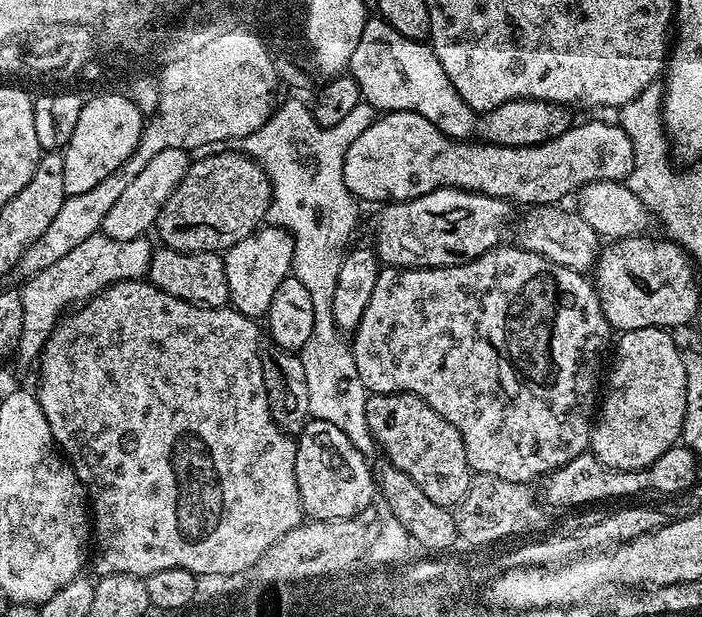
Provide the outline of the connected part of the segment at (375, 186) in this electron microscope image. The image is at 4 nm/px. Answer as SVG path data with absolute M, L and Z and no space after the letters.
M386 112L383 113L373 124L358 134L358 138L354 138L354 142L350 142L350 150L346 150L346 158L344 159L344 181L349 190L357 201L364 200L380 200L379 202L395 202L398 200L413 200L422 194L430 194L439 188L461 188L467 192L477 192L478 194L486 194L490 198L498 198L506 200L513 206L556 206L568 196L579 192L582 186L586 186L595 180L618 180L627 181L632 167L634 166L634 146L630 146L630 138L626 138L626 134L620 128L619 123L603 124L600 120L588 120L585 124L573 123L565 132L558 134L552 140L547 140L541 144L531 144L530 146L502 146L501 144L486 144L483 142L461 142L452 139L442 130L438 130L438 126L434 126L434 122L430 122L426 118L422 118L422 114L414 114L413 112Z

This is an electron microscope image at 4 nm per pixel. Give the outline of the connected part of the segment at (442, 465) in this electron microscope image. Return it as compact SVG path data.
M377 392L366 402L366 426L376 440L383 459L389 460L402 474L414 478L418 490L438 502L438 506L452 510L463 500L473 478L472 467L466 458L462 434L446 418L442 418L422 398L409 392Z

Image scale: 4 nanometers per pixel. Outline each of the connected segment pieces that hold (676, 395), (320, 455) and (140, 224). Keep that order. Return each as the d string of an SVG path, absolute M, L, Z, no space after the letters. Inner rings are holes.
M643 327L639 330L630 330L621 333L614 344L614 360L612 362L612 370L608 376L606 376L604 382L604 391L602 399L593 421L592 438L590 441L590 450L594 456L598 458L603 465L606 465L610 469L620 469L623 472L633 472L634 469L648 468L658 458L666 452L666 450L673 448L677 445L677 442L681 439L683 420L686 408L686 373L684 371L684 363L682 363L682 353L679 346L677 347L673 336L667 329L656 327Z
M309 419L300 431L296 440L296 477L305 517L313 520L350 520L367 510L372 496L374 500L374 472L369 461L334 422Z
M183 148L162 150L162 154L150 158L150 163L144 167L142 174L138 174L138 178L134 178L134 182L130 182L130 187L121 194L118 202L114 202L110 214L106 214L102 229L103 235L115 240L129 240L145 235L155 225L166 198L170 198L170 194L178 186L178 182L182 182L189 163L189 153Z

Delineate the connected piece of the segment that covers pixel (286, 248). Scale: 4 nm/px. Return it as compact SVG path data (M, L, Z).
M261 226L242 238L242 242L234 242L234 246L223 253L231 307L244 316L253 318L260 318L268 313L278 286L291 273L295 249L296 242L292 239L292 233L275 226Z

